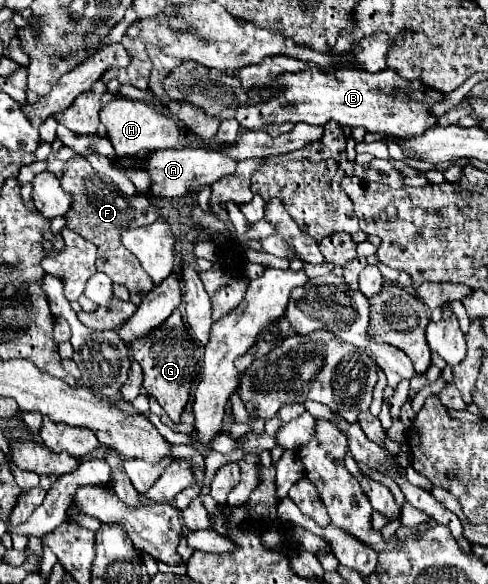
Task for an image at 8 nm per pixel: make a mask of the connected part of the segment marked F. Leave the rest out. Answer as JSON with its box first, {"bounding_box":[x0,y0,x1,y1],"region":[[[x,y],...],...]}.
{"bounding_box":[61,156,159,296],"region":[[[83,156],[65,162],[61,188],[73,196],[73,206],[69,208],[69,214],[65,214],[67,228],[81,234],[85,240],[97,246],[97,270],[105,272],[113,282],[125,284],[131,294],[139,292],[141,296],[145,296],[149,290],[153,290],[153,282],[149,274],[141,268],[137,258],[121,244],[119,234],[123,228],[155,222],[159,218],[159,208],[143,196],[127,198],[123,192],[111,190],[105,184],[103,176],[97,174]]]}

